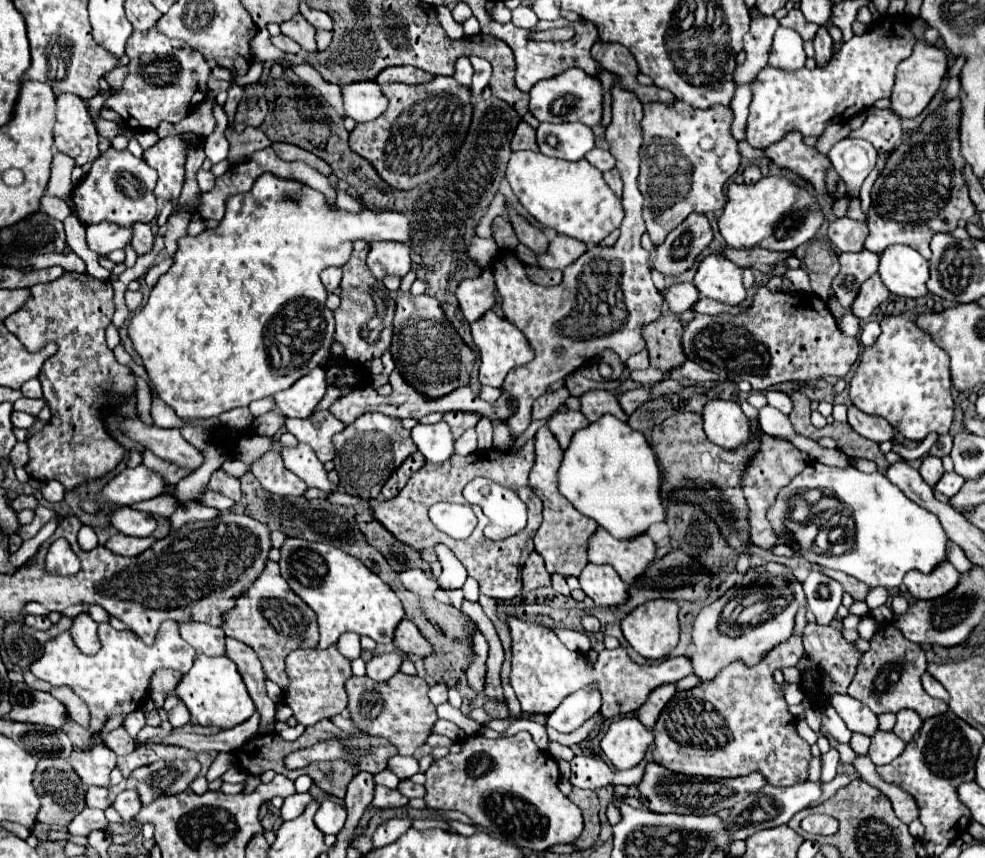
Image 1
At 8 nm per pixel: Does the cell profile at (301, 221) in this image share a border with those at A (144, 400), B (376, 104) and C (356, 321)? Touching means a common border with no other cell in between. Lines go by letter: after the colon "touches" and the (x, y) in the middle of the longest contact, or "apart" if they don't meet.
A: touches (149, 387)
B: apart
C: touches (351, 248)

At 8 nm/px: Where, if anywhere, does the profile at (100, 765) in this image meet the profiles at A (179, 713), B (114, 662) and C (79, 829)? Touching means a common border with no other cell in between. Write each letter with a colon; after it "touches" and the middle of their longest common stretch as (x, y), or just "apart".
A: apart
B: touches (89, 743)
C: apart

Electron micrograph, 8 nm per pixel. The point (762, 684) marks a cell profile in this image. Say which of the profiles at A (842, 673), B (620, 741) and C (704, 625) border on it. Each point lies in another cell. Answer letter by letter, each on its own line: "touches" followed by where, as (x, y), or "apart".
A: touches (802, 644)
B: touches (653, 741)
C: touches (764, 656)

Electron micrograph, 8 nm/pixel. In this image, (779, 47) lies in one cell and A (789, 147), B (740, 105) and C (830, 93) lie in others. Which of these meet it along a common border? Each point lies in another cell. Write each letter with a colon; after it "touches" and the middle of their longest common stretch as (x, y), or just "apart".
A: apart
B: apart
C: touches (784, 69)

